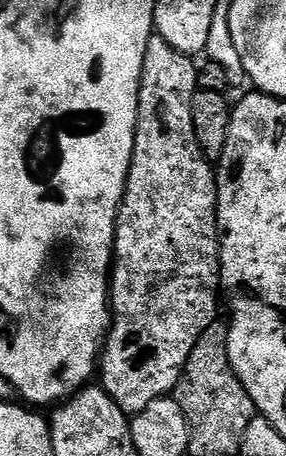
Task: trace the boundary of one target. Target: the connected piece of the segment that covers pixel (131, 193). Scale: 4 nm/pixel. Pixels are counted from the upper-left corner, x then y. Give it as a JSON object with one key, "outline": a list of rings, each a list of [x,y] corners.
{"outline":[[[160,36],[150,38],[138,92],[134,154],[114,232],[110,327],[100,354],[101,388],[128,415],[143,413],[153,401],[173,394],[200,335],[220,317],[218,183],[211,162],[196,143],[190,106],[199,90],[198,72],[195,58],[168,47]]]}

